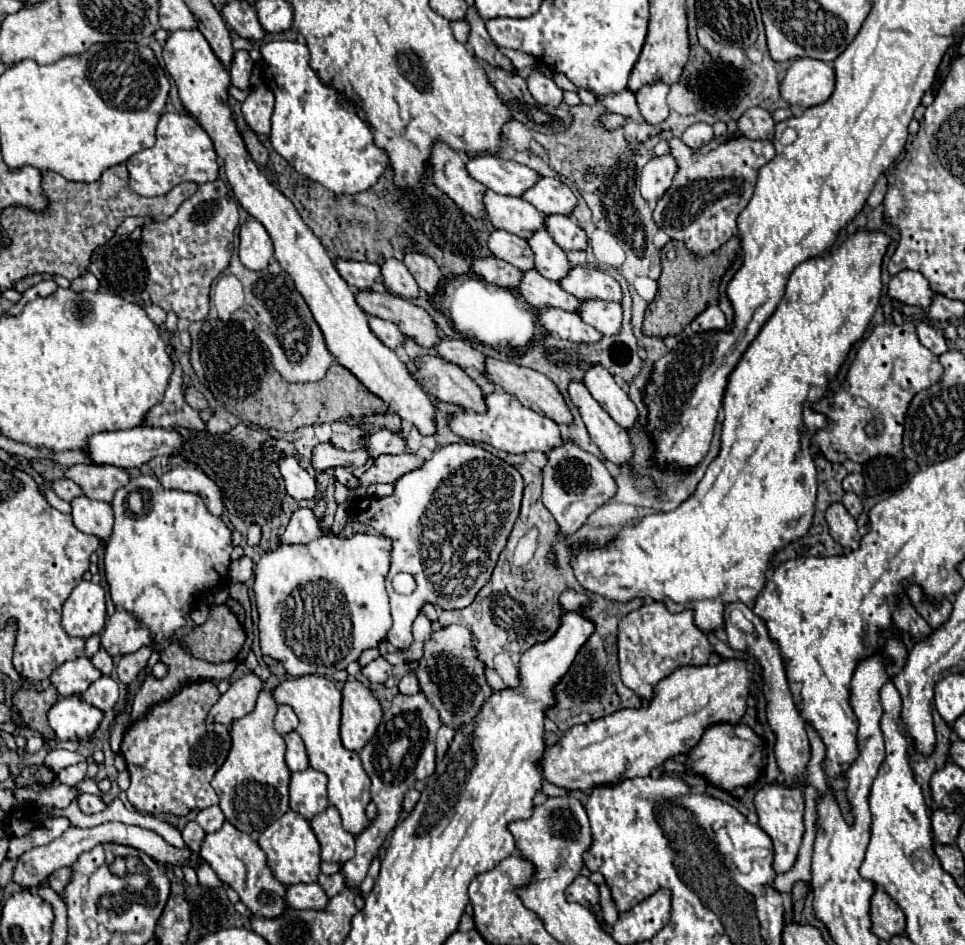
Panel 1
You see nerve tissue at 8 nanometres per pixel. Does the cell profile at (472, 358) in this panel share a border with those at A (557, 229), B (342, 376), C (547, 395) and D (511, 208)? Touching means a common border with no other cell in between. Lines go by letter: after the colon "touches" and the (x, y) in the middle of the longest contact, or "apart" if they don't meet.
A: apart
B: apart
C: touches (485, 366)
D: apart

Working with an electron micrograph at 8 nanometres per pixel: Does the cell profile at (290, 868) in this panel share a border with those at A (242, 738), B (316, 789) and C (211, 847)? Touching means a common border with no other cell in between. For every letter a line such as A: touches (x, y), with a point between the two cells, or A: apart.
A: touches (274, 821)
B: touches (299, 814)
C: touches (269, 866)

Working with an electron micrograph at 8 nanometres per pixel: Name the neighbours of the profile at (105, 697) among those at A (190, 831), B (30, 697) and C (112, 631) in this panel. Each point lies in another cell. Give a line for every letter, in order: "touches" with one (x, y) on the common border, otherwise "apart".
A: apart
B: apart
C: apart

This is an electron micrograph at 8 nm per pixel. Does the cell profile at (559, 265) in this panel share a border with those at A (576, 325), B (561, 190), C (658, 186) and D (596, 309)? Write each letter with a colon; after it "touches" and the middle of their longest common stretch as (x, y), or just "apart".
A: apart
B: apart
C: apart
D: apart

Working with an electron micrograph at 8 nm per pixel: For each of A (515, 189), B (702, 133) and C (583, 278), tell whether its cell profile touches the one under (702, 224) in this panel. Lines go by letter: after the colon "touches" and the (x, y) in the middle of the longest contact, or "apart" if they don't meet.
A: apart
B: touches (689, 146)
C: apart

